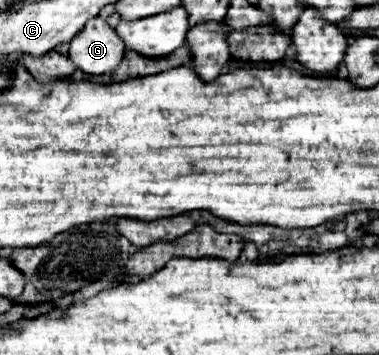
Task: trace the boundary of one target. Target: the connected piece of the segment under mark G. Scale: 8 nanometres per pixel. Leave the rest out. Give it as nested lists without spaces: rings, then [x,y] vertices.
[[[96,16],[96,18],[88,20],[84,30],[72,38],[68,54],[70,54],[70,60],[74,62],[76,68],[80,68],[88,74],[106,74],[106,72],[112,72],[122,62],[124,52],[126,52],[126,46],[120,40],[120,36],[116,34],[116,30],[104,18]]]

